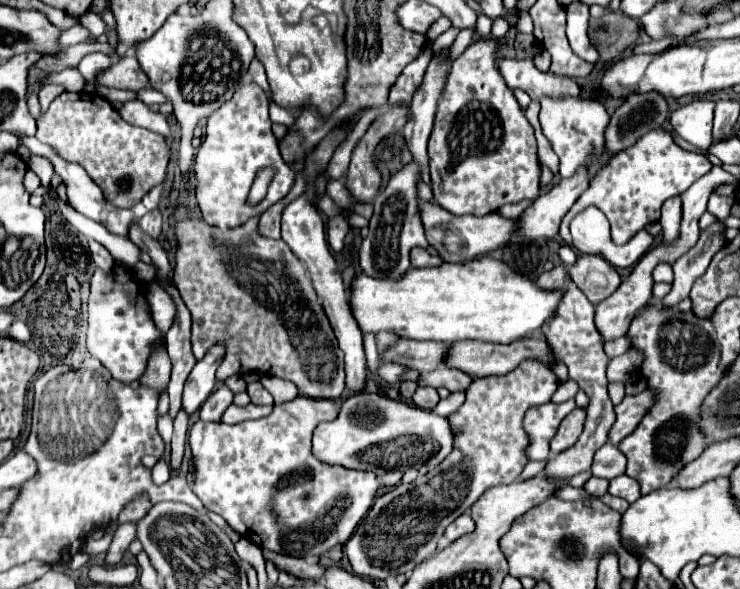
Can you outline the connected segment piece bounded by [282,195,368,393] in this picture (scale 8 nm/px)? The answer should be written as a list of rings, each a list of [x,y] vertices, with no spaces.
[[[302,195],[300,199],[292,201],[282,215],[282,239],[288,243],[292,253],[300,257],[306,263],[306,269],[312,275],[312,283],[316,289],[316,295],[320,295],[320,305],[326,311],[326,317],[334,329],[334,335],[340,343],[340,349],[344,351],[344,361],[346,361],[346,387],[350,391],[364,391],[366,389],[366,375],[368,375],[368,365],[366,365],[366,355],[364,355],[364,341],[362,341],[362,331],[358,329],[356,319],[352,317],[348,299],[346,299],[346,289],[342,285],[342,275],[336,267],[334,257],[330,255],[326,233],[324,233],[324,223],[320,213],[310,205],[308,197]]]

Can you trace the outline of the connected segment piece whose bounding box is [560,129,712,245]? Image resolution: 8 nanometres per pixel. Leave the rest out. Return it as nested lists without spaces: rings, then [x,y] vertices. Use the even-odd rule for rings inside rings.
[[[664,129],[650,131],[648,135],[644,135],[644,139],[640,139],[640,143],[634,143],[632,147],[626,147],[624,151],[612,155],[612,159],[608,159],[608,163],[604,163],[604,167],[600,167],[600,171],[592,175],[588,191],[584,191],[584,195],[580,195],[580,199],[576,199],[576,203],[570,207],[568,215],[564,215],[560,223],[560,237],[566,245],[570,245],[570,221],[588,205],[596,205],[610,221],[612,241],[616,245],[624,245],[636,235],[636,231],[660,219],[660,207],[666,199],[682,195],[696,179],[706,175],[710,169],[712,163],[706,159],[706,155],[682,149]]]

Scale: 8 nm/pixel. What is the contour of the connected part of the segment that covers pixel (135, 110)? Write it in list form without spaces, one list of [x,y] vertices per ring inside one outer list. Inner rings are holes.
[[[132,99],[132,101],[126,101],[122,107],[120,107],[120,115],[124,121],[128,121],[130,125],[138,125],[138,127],[144,127],[144,129],[150,129],[154,133],[160,133],[168,143],[172,139],[170,135],[170,127],[168,127],[168,121],[164,115],[156,113],[154,109],[146,107],[144,103]]]

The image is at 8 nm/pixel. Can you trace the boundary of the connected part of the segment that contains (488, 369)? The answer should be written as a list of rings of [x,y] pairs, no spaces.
[[[518,339],[516,343],[506,343],[506,345],[484,341],[458,341],[448,347],[446,357],[444,357],[444,365],[452,367],[452,369],[460,369],[472,377],[506,375],[512,369],[516,369],[520,361],[524,361],[528,357],[536,357],[536,359],[544,361],[546,365],[550,365],[554,359],[548,353],[550,353],[550,349],[544,339]]]

